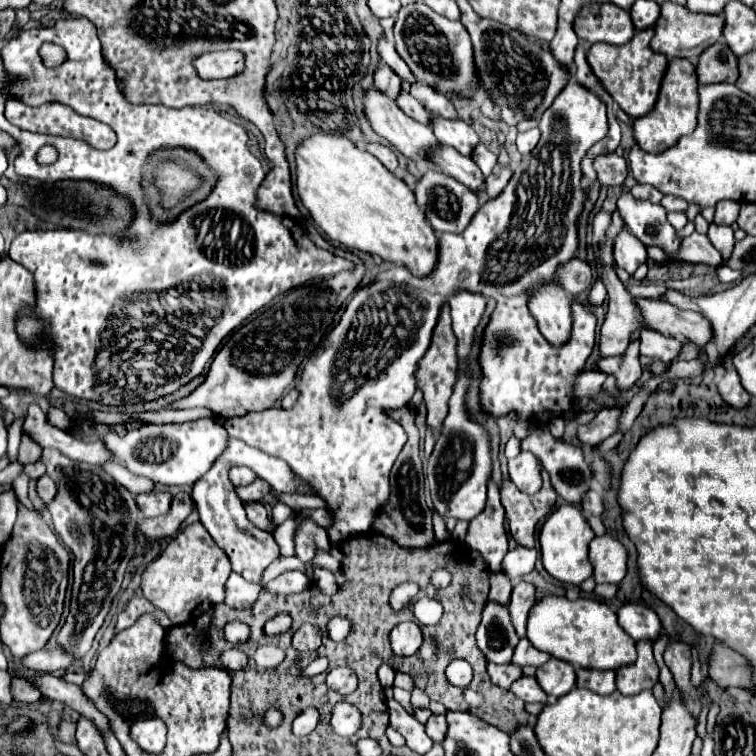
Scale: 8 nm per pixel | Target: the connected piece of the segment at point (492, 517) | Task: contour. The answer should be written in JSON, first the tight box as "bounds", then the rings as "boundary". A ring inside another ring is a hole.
{"bounds":[465,480,508,572],"boundary":[[[489,480],[487,484],[487,506],[481,516],[469,522],[465,542],[477,550],[491,572],[501,572],[501,560],[508,552],[508,533],[505,532],[505,510],[499,500],[499,486]]]}

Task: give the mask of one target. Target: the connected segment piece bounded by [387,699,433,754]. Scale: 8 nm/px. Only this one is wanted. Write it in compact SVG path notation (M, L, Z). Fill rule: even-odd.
M394 699L387 702L388 712L391 714L391 726L405 738L407 746L419 754L429 752L429 748L433 746L433 742L429 740L429 736L425 734L423 724L411 716L409 712L405 712L405 708L395 702Z

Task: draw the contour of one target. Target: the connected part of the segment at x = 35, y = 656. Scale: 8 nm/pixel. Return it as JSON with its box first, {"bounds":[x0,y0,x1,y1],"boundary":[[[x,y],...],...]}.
{"bounds":[23,646,75,674],"boundary":[[[57,646],[53,650],[39,650],[39,652],[33,652],[23,658],[25,668],[29,668],[33,672],[45,672],[45,674],[69,668],[73,662],[75,662],[73,656],[67,650],[63,650],[61,646]]]}

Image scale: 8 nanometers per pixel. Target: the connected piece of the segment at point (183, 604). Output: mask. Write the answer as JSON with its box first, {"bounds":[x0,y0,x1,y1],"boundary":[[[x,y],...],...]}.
{"bounds":[143,522,231,626],"boundary":[[[201,522],[185,526],[175,540],[167,544],[161,556],[143,572],[143,596],[161,610],[173,626],[193,622],[201,612],[223,602],[223,586],[229,578],[231,562],[227,554],[215,544]]]}

